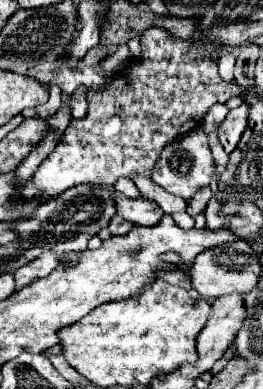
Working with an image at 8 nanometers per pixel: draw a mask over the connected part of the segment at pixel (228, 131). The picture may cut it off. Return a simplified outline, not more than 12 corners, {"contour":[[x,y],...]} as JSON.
{"contour":[[247,106],[229,110],[219,142],[233,152],[245,126]]}

